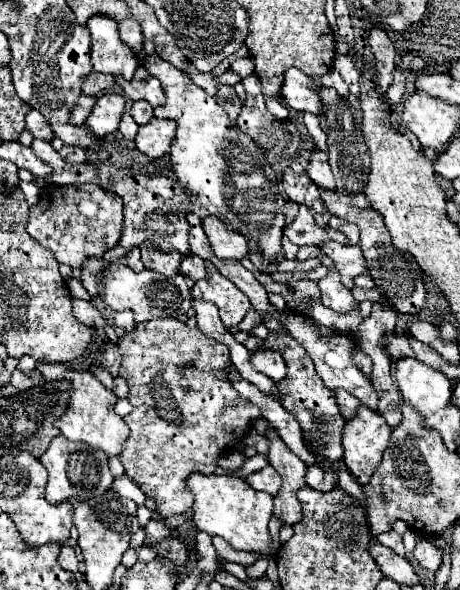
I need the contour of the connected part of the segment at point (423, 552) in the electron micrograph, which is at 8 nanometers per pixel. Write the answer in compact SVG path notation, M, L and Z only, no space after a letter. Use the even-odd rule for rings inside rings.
M422 535L418 537L418 543L412 553L422 567L426 567L430 571L438 571L438 567L442 563L442 551L436 545L432 545L426 537L422 537Z

